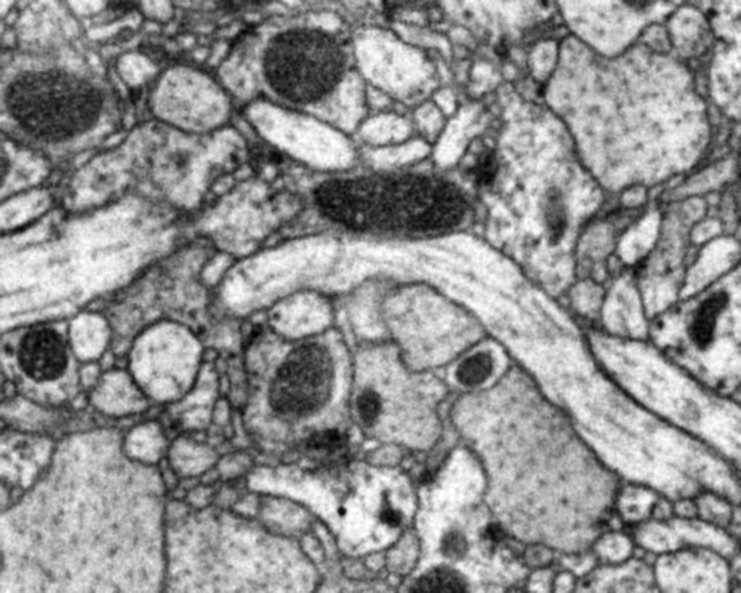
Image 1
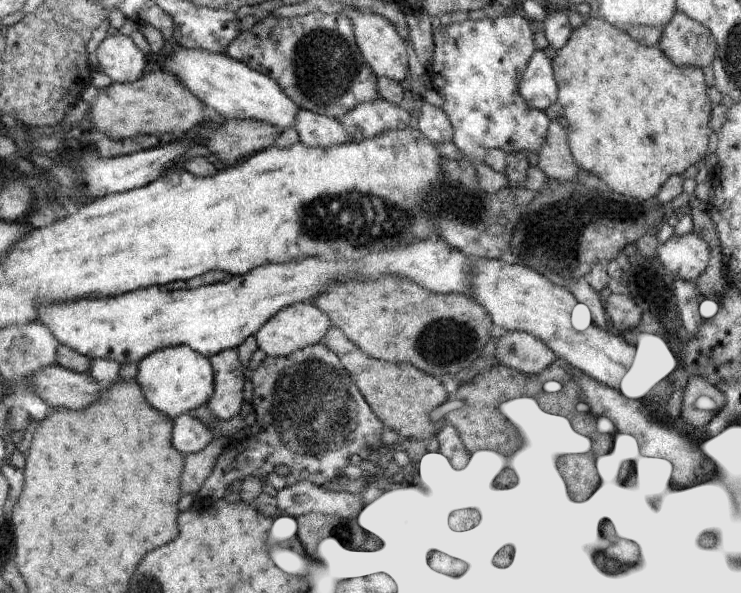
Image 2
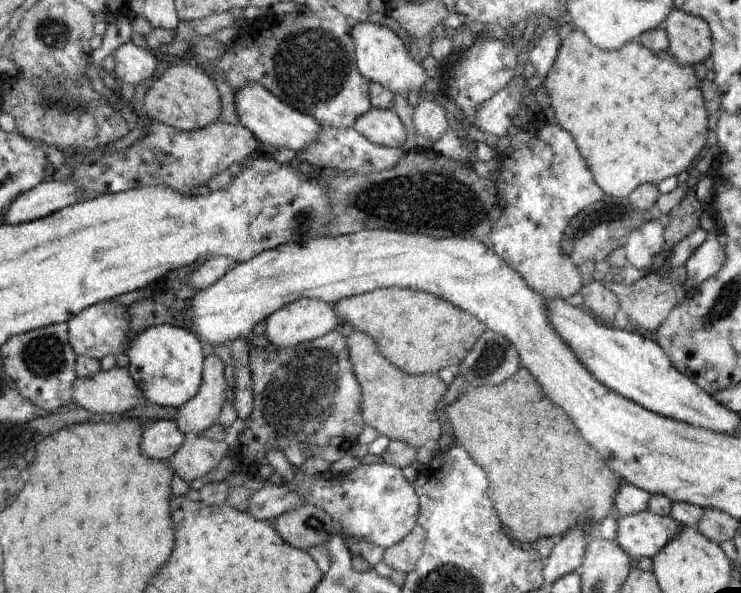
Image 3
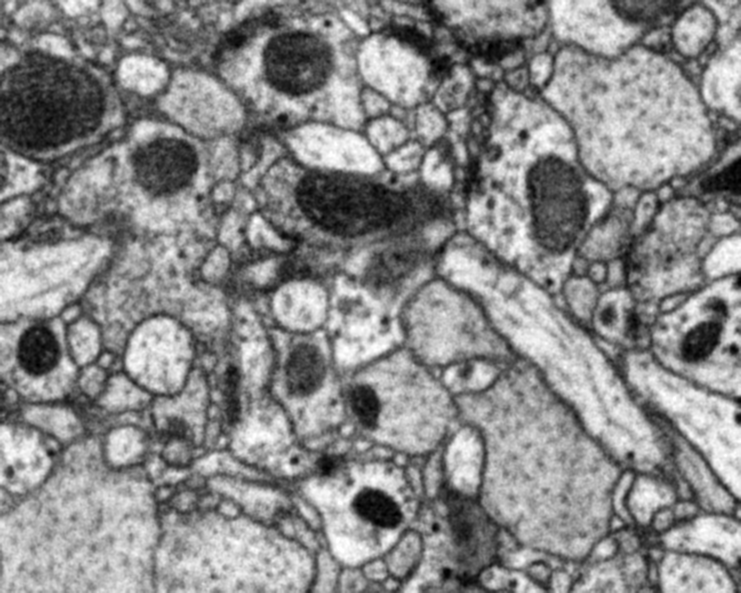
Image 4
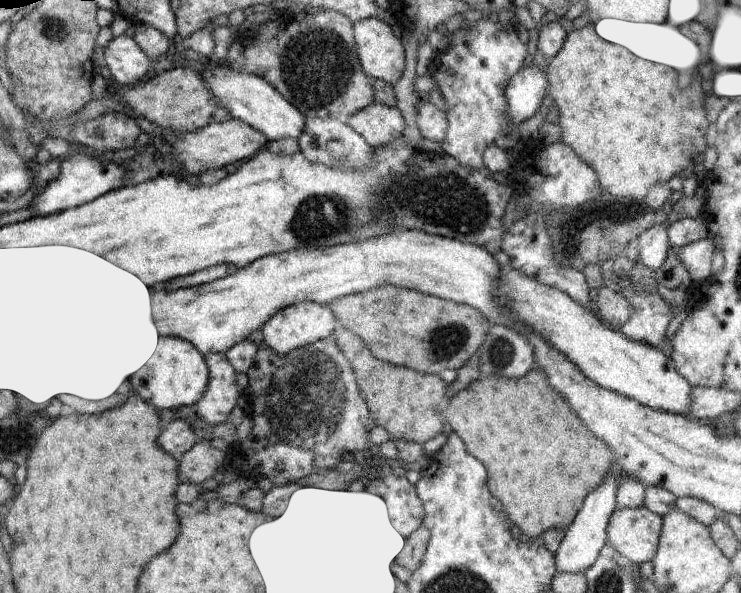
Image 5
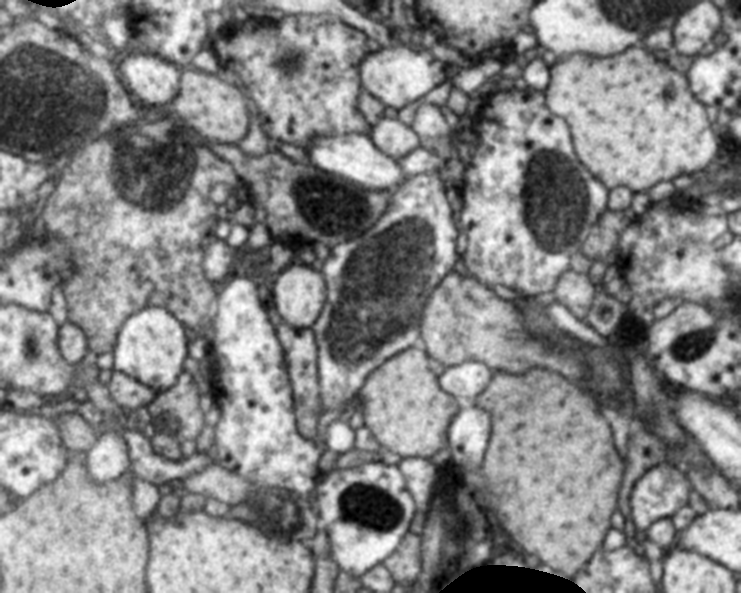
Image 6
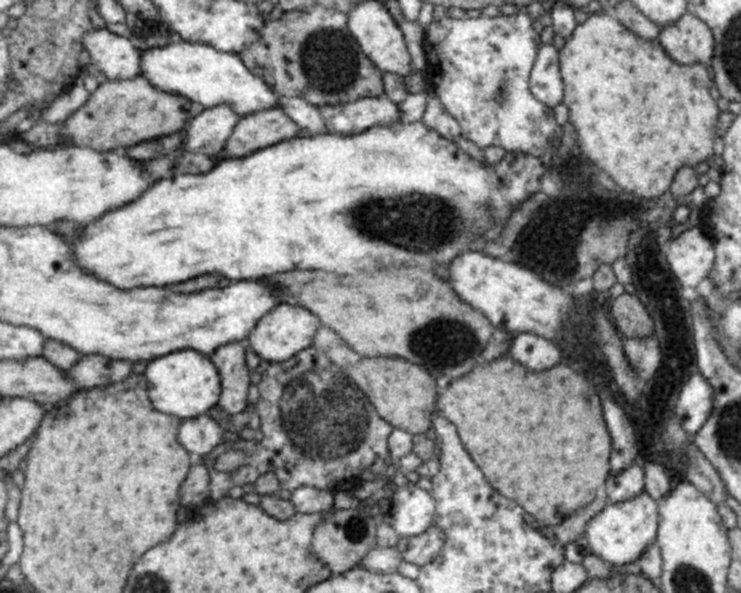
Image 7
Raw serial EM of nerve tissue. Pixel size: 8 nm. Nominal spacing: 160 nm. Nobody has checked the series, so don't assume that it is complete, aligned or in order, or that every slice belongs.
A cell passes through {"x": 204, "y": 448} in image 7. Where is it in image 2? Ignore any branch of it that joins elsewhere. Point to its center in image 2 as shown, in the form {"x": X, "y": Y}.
{"x": 191, "y": 436}

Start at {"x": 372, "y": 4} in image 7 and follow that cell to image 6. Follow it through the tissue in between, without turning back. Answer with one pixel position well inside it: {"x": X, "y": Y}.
{"x": 397, "y": 76}

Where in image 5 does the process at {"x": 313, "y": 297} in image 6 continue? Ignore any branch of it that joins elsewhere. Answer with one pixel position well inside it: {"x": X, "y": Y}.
{"x": 306, "y": 323}

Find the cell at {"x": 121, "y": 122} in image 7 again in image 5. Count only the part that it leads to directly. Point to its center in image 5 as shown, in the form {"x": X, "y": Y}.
{"x": 176, "y": 99}

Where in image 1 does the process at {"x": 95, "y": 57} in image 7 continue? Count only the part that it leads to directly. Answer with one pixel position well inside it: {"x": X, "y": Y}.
{"x": 136, "y": 69}

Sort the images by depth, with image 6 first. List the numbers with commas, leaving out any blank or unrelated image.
6, 4, 1, 3, 5, 2, 7

